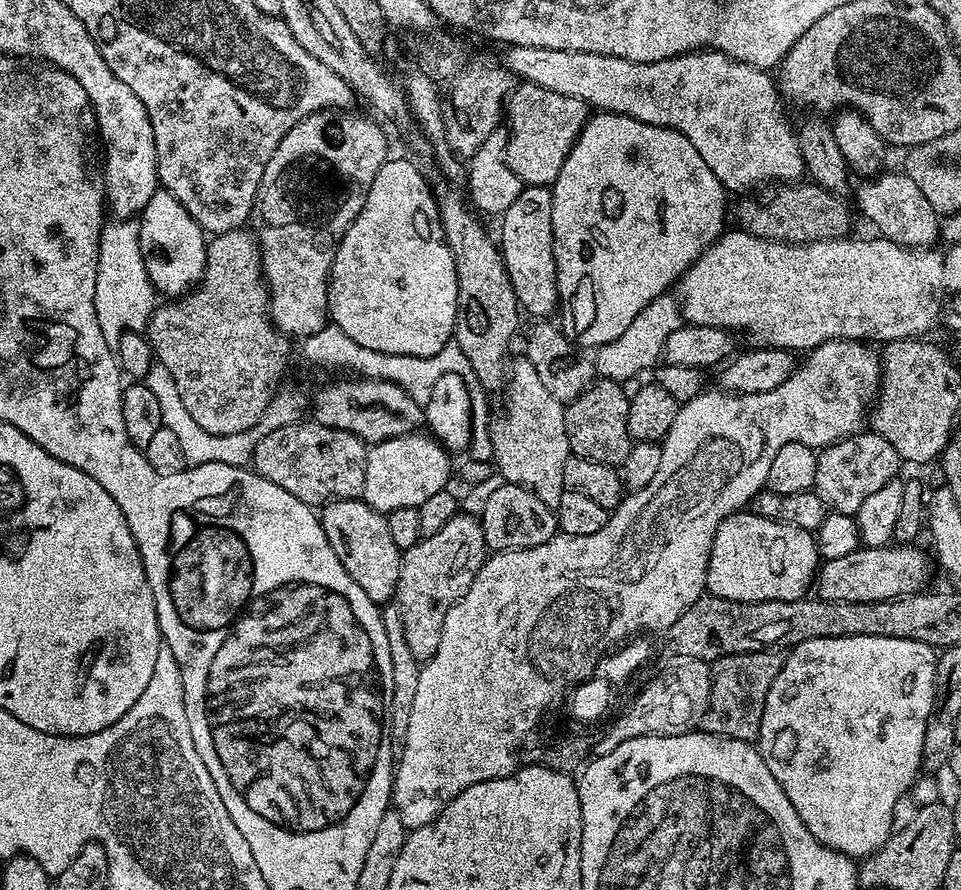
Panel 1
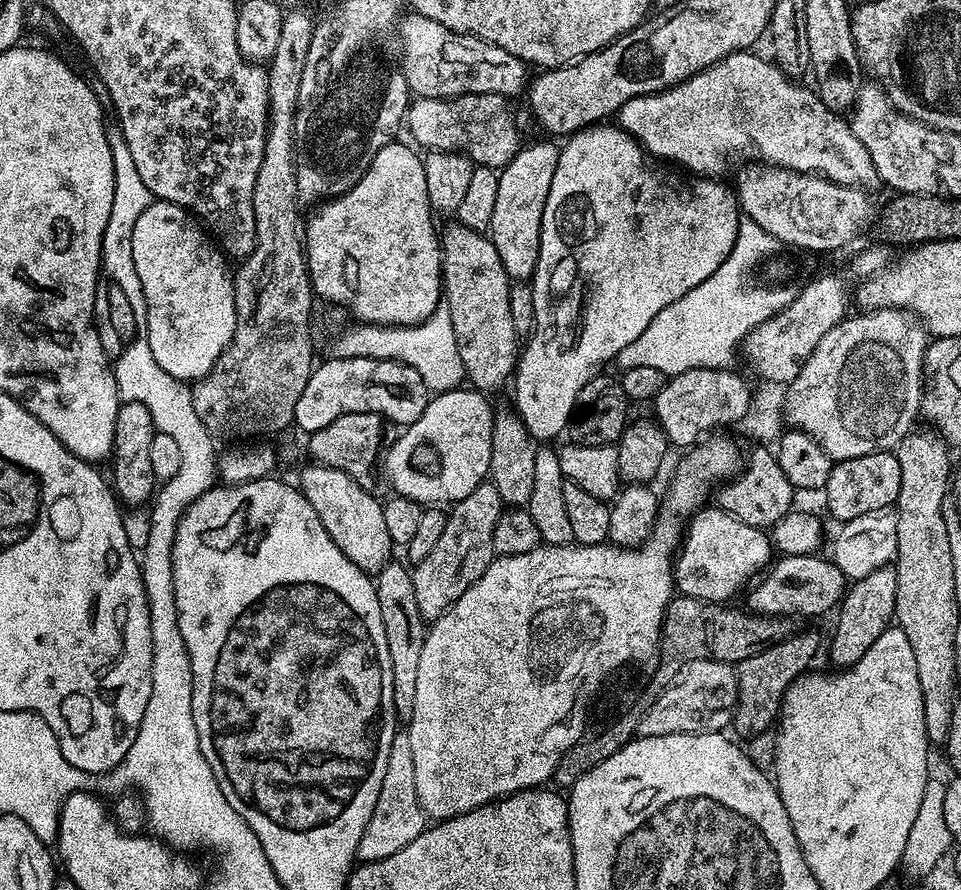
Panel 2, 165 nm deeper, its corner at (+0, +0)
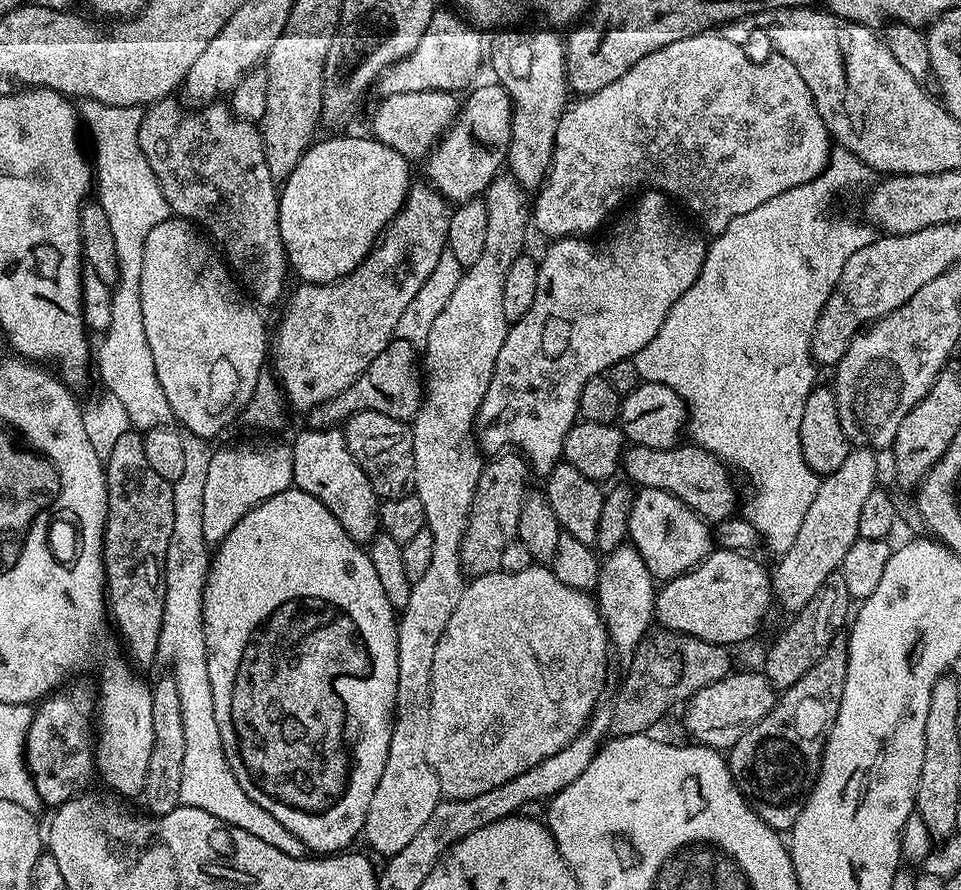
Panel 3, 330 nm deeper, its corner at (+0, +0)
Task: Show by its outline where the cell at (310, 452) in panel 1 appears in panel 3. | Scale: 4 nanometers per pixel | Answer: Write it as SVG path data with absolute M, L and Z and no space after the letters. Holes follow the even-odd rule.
M366 410L353 412L343 425L342 431L350 454L362 466L366 478L381 501L398 498L409 491L412 478L412 430L403 420L395 420L381 412Z

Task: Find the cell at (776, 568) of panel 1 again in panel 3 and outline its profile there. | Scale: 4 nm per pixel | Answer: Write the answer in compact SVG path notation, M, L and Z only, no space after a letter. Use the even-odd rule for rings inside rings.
M640 488L633 495L628 519L628 540L638 550L638 554L642 554L642 562L646 562L653 580L657 582L673 580L675 576L690 571L695 564L703 562L714 548L714 532L709 521L690 510L690 506L686 506L686 502L682 502L674 494L657 488Z

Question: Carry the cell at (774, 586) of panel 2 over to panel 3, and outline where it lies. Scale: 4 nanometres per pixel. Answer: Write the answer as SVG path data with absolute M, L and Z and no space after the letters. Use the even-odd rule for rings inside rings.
M716 548L690 571L675 576L673 580L663 581L656 594L655 623L669 632L681 632L702 638L702 642L725 646L750 639L767 618L772 604L774 608L769 569L764 569L752 558L729 548Z

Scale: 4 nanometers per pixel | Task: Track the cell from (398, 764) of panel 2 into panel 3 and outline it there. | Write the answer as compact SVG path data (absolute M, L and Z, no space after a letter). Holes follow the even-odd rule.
M510 174L497 175L492 185L483 192L482 199L486 206L486 246L478 262L463 269L463 276L455 287L454 294L446 303L446 308L434 319L428 340L422 349L422 368L426 373L422 380L424 395L418 414L410 424L412 478L414 494L426 510L426 526L434 538L434 554L430 557L430 567L426 574L414 581L410 590L410 602L406 602L406 606L399 613L396 626L396 711L392 722L390 746L386 754L386 766L382 766L382 778L378 778L378 786L374 786L374 798L370 798L370 810L366 810L366 822L362 833L363 839L368 839L369 846L374 851L381 852L381 857L384 858L398 854L398 850L403 850L412 841L418 830L426 826L430 814L434 814L434 806L438 806L442 799L438 778L426 754L426 738L430 738L430 682L434 650L438 646L438 638L442 638L442 630L446 630L446 622L450 622L450 614L454 614L454 606L458 606L458 598L462 598L466 583L466 573L460 565L460 547L464 528L468 525L468 516L472 512L480 471L486 463L474 435L476 414L482 406L482 398L486 398L498 350L502 350L502 342L506 342L506 334L510 327L506 314L502 314L502 282L506 282L506 274L510 271L514 258L518 258L525 251L524 239L528 236L528 228L530 232L530 200L524 196L527 196L525 189L521 188L519 182Z

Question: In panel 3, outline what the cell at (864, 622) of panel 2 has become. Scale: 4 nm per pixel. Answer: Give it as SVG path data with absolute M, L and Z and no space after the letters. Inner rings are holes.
M837 634L822 654L822 658L818 658L818 662L814 662L814 666L810 666L810 670L806 670L806 674L802 674L802 678L798 678L794 686L779 693L770 714L766 714L766 718L762 718L758 726L746 730L746 734L742 734L742 738L738 738L738 742L727 749L728 773L732 775L732 781L736 783L740 795L758 814L758 818L762 818L762 822L778 834L787 833L792 829L798 814L802 814L802 806L808 793L812 791L816 775L820 773L824 741L840 709L847 669L848 641L843 635Z

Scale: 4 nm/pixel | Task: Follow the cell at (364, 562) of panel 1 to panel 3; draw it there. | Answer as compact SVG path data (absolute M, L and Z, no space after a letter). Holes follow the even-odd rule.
M309 427L307 431L291 441L294 454L293 485L306 494L314 494L314 498L318 498L318 502L322 502L322 506L326 506L326 510L338 518L342 530L346 530L356 544L371 545L372 539L381 531L381 501L372 488L370 478L366 478L354 454L350 454L344 433L339 427Z

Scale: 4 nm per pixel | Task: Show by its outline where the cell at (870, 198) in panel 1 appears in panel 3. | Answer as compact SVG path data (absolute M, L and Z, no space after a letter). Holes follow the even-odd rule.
M712 30L700 32L696 36L682 38L682 42L670 42L670 46L654 50L654 54L646 54L646 58L642 58L642 62L634 62L634 66L626 70L626 74L622 74L618 82L602 86L602 90L598 90L593 96L577 99L577 104L576 101L569 103L568 109L562 114L562 122L558 122L558 134L554 142L552 164L548 167L548 176L535 193L536 200L534 196L530 204L530 220L535 231L537 228L542 235L548 236L547 238L587 237L592 234L588 232L594 231L623 202L624 196L630 195L635 188L644 190L651 185L653 189L663 192L673 201L679 202L680 199L684 199L685 206L712 231L712 234L719 234L726 230L731 220L754 210L754 206L762 206L762 202L770 202L770 198L786 190L818 178L818 174L822 174L828 164L834 144L822 122L822 114L818 114L818 106L814 106L810 86L806 86L806 82L802 82L802 74L794 70L794 62L772 54L769 55L769 60L755 64L744 51L741 45L726 42L722 34Z

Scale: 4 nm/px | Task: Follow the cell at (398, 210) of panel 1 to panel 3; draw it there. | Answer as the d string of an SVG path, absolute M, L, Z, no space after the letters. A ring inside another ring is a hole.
M332 134L329 140L317 139L312 147L306 150L306 154L298 162L298 166L294 166L294 170L288 175L288 179L283 181L278 192L280 198L280 233L284 243L284 255L288 257L291 271L295 275L297 272L301 276L299 279L309 284L329 284L335 280L341 280L346 274L350 274L355 270L367 258L369 252L376 247L378 237L398 214L398 210L404 204L404 199L410 187L410 179L408 180L410 162L402 154L398 154L398 150L390 150L390 146L378 142L368 134L365 134L365 136L340 135L344 134Z

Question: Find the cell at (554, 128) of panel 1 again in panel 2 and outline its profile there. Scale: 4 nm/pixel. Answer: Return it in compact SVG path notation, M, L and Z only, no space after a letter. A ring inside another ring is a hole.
M466 94L447 98L422 96L409 103L406 132L412 135L413 145L428 152L466 154L473 165L499 170L508 165L510 158L514 158L518 147L516 116L508 104L511 104L509 97L498 94Z

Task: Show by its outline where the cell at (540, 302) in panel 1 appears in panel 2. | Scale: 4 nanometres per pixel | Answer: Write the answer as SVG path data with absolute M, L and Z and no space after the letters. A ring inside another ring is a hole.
M536 140L525 148L524 145L517 147L514 158L498 172L498 198L494 202L494 215L490 217L487 235L494 242L494 250L498 250L498 258L502 258L502 266L506 266L506 274L516 282L531 281L538 266L542 214L560 157L560 148L548 140Z

